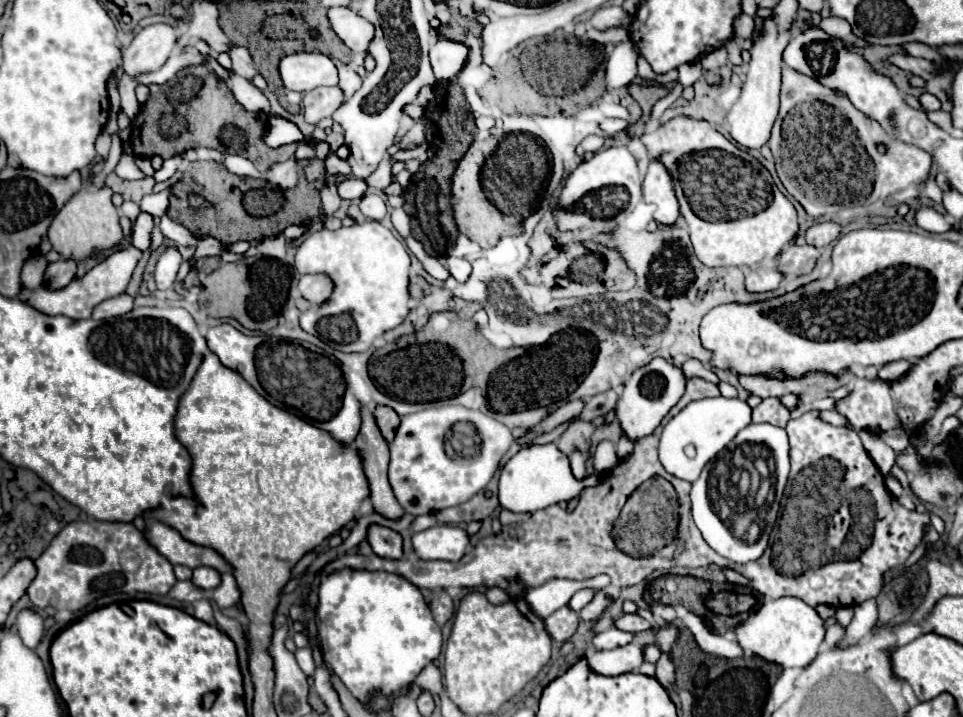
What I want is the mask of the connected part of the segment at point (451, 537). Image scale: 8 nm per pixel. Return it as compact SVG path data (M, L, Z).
M434 525L412 535L414 551L420 559L458 561L468 547L468 533L458 525Z

